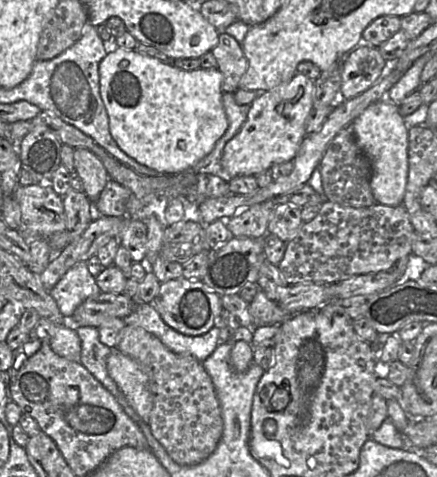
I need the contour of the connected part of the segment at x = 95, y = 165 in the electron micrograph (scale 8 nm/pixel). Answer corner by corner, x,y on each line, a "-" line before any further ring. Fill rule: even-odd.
80,147
74,150
74,167
82,181
83,192
94,204
109,180
104,165
90,150

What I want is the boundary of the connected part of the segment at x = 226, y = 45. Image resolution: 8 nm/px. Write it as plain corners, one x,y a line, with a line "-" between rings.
221,32
219,42
211,52
217,61
217,69
223,74
222,91
235,93
248,67
242,45
234,37

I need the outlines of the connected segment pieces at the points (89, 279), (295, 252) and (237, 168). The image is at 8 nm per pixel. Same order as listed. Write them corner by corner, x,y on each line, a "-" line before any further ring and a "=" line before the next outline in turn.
84,261
74,264
49,291
67,321
87,298
101,292
=
327,199
324,203
322,203
318,215
311,222
304,223
297,236
292,241
288,242
285,255
277,267
288,285
303,283
333,284
346,280
352,276
387,271
390,270
401,258
412,254
411,242
413,231
415,230
410,221
409,214
403,204
397,206
386,206
376,203
369,207
353,208
340,205
=
296,73
295,76
290,81
283,83
269,91
259,94
259,96
252,102
247,119
244,122
242,128
224,147
223,155
220,161
219,174
211,174
211,175
220,175
223,179
229,182
231,179
237,176
256,176
268,169
271,169
271,167
275,164
282,164
284,162
294,160
306,136
306,131
305,131
306,119
309,113
311,112
311,110
313,109
314,89
315,89
315,81
313,81
312,79
308,78
303,74

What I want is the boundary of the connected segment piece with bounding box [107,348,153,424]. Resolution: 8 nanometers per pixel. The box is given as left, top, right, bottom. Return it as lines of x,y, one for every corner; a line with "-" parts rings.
112,348
107,357
107,371
129,405
149,424
153,406
152,395
148,389
147,377
138,364
118,348

